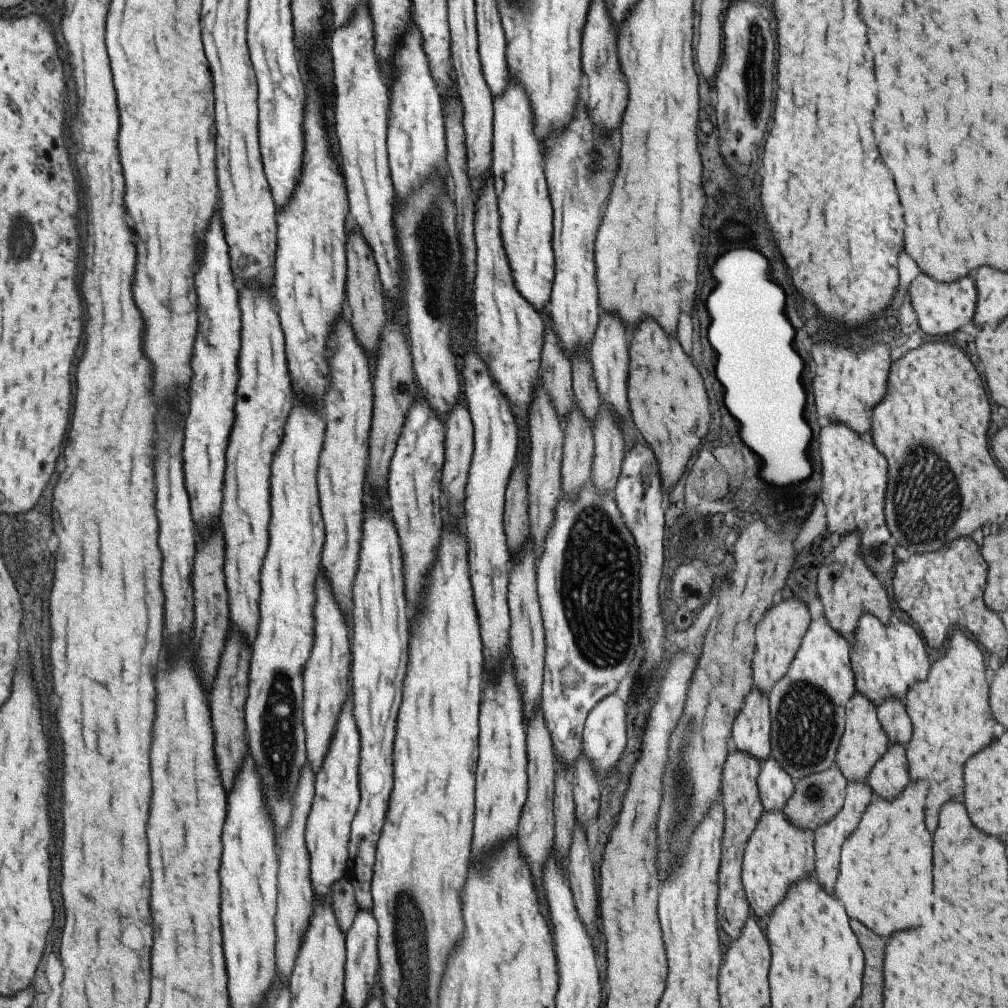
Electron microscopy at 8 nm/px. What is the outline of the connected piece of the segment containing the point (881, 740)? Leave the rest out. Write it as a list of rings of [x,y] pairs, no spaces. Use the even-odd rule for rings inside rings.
[[[857,692],[845,705],[844,731],[838,742],[835,766],[845,777],[847,783],[865,782],[871,767],[885,754],[888,749],[888,738],[879,724],[876,706]]]

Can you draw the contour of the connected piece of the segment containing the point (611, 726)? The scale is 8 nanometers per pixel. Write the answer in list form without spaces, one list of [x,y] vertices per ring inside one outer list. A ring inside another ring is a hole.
[[[611,693],[594,705],[585,719],[580,745],[582,754],[590,764],[596,778],[599,776],[597,773],[603,775],[611,768],[615,768],[625,748],[625,703],[623,700]]]

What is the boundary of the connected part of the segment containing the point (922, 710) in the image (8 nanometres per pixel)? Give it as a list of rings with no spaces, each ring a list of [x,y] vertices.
[[[955,628],[950,633],[949,640],[946,641],[946,648],[941,660],[931,662],[927,680],[921,684],[913,683],[903,700],[913,732],[913,736],[904,746],[904,753],[909,762],[909,778],[915,782],[921,780],[923,783],[931,784],[931,796],[935,800],[935,802],[925,804],[925,824],[929,828],[929,834],[933,834],[933,830],[937,828],[937,818],[927,816],[929,808],[931,808],[931,814],[937,816],[939,804],[945,802],[941,798],[947,796],[947,802],[949,802],[949,798],[961,800],[961,794],[963,794],[961,768],[967,762],[967,758],[971,758],[977,750],[985,748],[993,740],[993,724],[995,724],[991,718],[991,712],[989,712],[989,704],[987,704],[987,694],[989,694],[987,682],[985,682],[985,670],[987,669],[983,664],[983,656],[977,648],[977,644],[967,638],[960,629]]]

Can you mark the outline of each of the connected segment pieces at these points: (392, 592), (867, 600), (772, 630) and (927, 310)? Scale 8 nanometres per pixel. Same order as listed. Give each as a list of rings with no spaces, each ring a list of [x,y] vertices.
[[[373,500],[365,506],[367,518],[361,526],[361,552],[359,570],[353,580],[353,614],[351,614],[351,700],[353,718],[360,738],[358,760],[358,793],[360,801],[350,822],[348,840],[348,864],[345,878],[352,882],[357,908],[370,912],[372,896],[370,882],[376,842],[379,838],[387,810],[389,792],[393,788],[391,768],[391,744],[395,734],[395,720],[401,700],[401,684],[407,664],[407,612],[403,600],[403,576],[401,554],[397,534],[385,512],[373,506]]]
[[[851,531],[840,538],[838,546],[824,559],[816,581],[816,593],[823,606],[824,619],[847,642],[853,640],[860,616],[874,616],[882,625],[893,620],[882,580],[862,561],[858,536],[857,531]]]
[[[797,598],[771,606],[756,624],[754,630],[754,657],[752,658],[752,681],[754,688],[763,695],[770,693],[772,686],[787,672],[810,623],[809,611]]]
[[[921,272],[911,281],[906,295],[909,296],[911,308],[915,311],[920,332],[924,332],[927,336],[945,336],[959,330],[971,320],[977,300],[975,286],[969,278],[961,278],[953,284],[945,284],[938,283]]]

